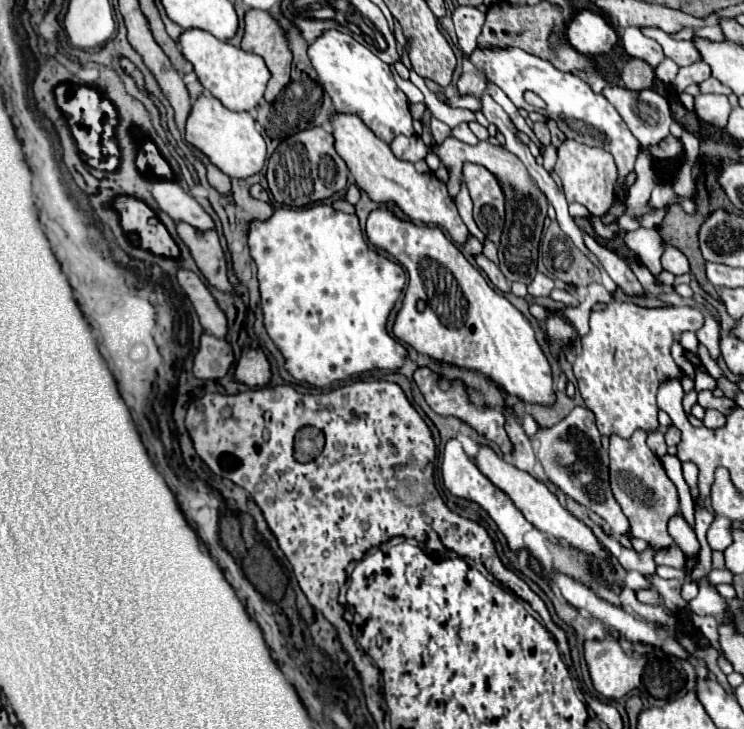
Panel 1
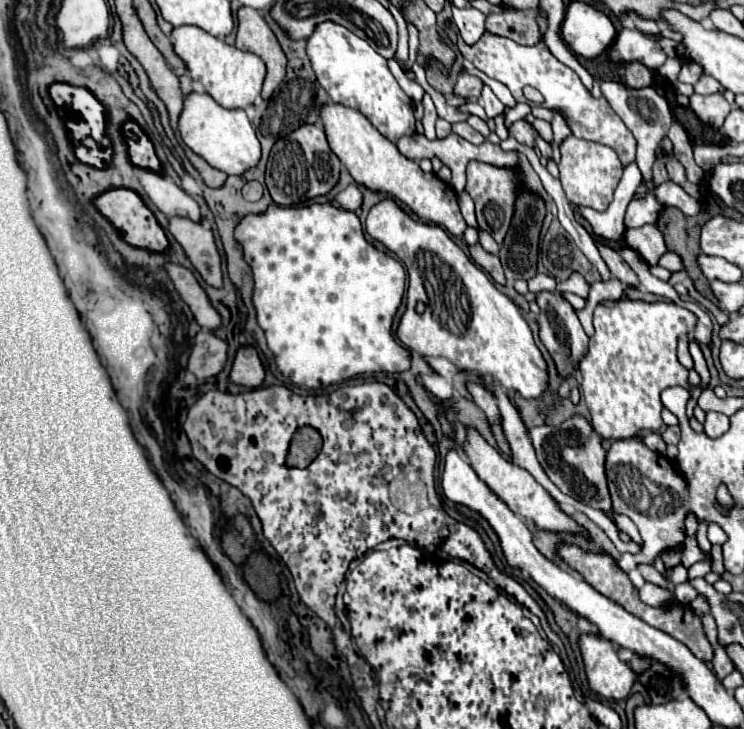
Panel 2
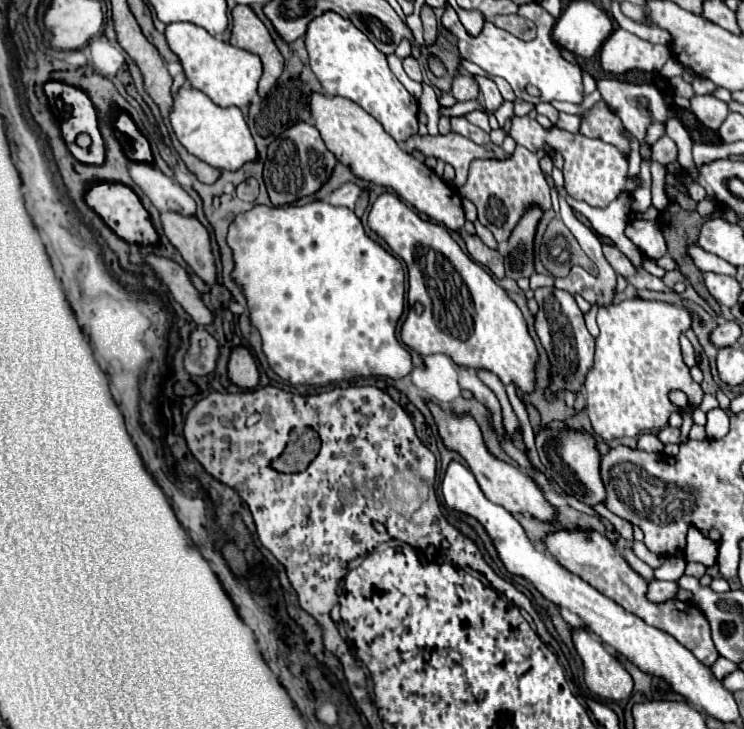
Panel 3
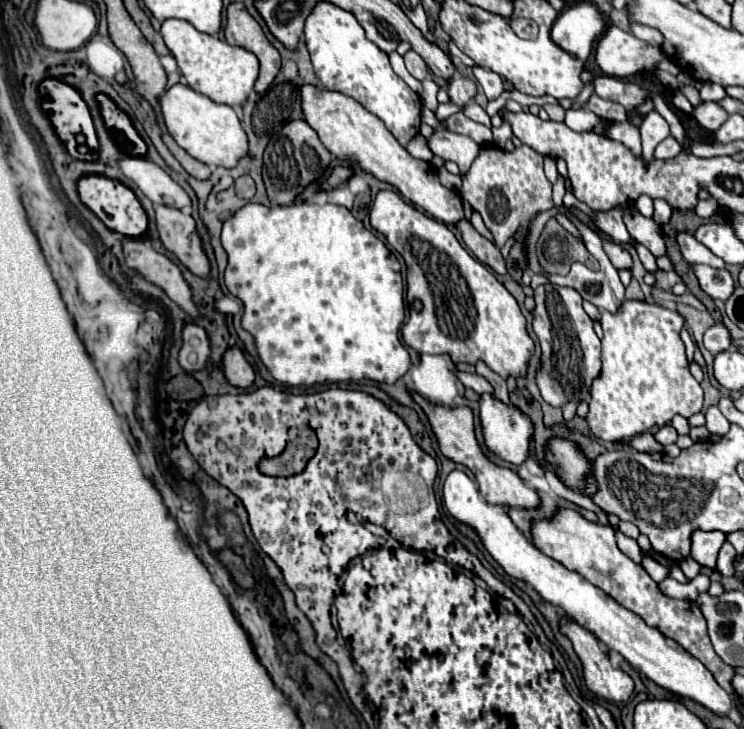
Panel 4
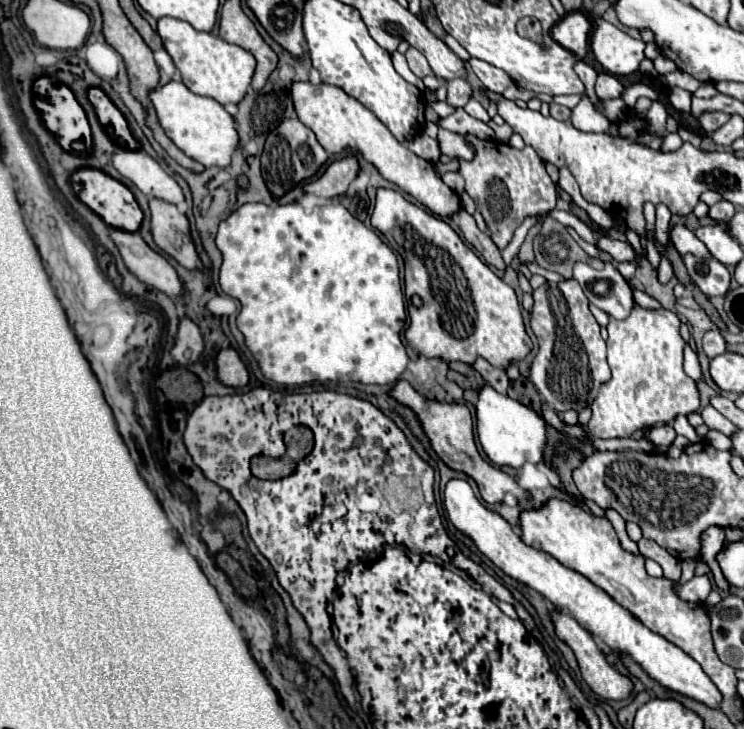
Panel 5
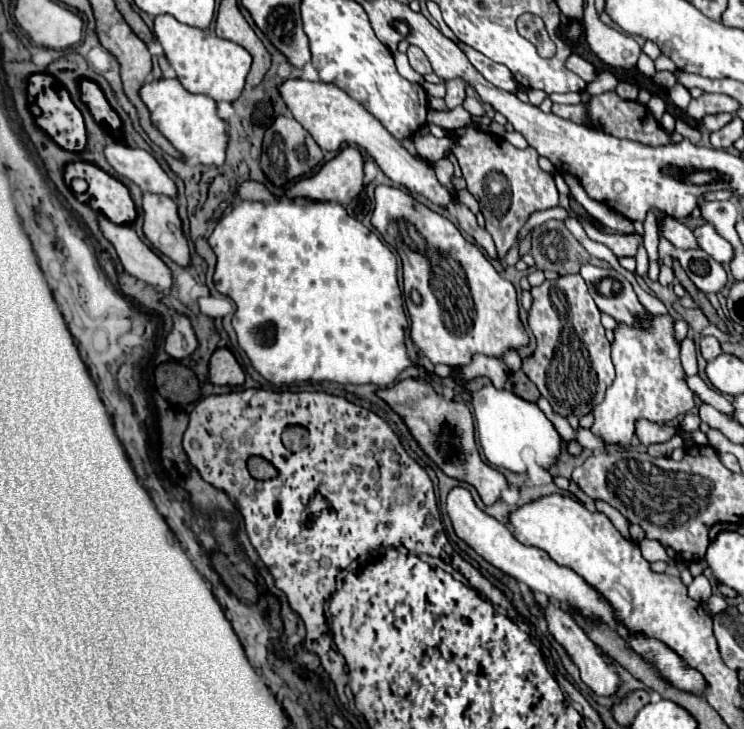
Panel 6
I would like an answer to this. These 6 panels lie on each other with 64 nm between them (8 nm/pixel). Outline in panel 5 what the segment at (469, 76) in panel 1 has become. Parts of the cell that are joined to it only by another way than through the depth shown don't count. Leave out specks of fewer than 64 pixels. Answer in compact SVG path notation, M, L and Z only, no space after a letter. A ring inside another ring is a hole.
M454 78L446 86L448 86L448 100L446 102L456 108L466 106L466 102L472 96L472 86L464 78Z

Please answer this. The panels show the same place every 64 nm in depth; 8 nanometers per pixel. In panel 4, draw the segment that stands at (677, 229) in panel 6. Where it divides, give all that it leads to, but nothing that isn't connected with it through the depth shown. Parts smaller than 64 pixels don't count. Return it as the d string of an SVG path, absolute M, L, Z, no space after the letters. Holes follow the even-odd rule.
M680 236L680 250L690 264L706 264L718 270L726 268L726 262L714 256L708 248L704 248L704 244L700 244L694 236Z

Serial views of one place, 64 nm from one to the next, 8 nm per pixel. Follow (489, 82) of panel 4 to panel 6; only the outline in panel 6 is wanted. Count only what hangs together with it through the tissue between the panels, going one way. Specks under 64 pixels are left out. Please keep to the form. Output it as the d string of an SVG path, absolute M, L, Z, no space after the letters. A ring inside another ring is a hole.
M460 44L460 48L464 50L464 54L468 56L470 64L496 88L500 90L514 90L516 88L516 82L514 82L514 76L512 72L508 72L508 68L504 68L502 64L496 64L492 60L488 60L486 56L480 56L480 52L472 52L472 48L468 48L466 44Z

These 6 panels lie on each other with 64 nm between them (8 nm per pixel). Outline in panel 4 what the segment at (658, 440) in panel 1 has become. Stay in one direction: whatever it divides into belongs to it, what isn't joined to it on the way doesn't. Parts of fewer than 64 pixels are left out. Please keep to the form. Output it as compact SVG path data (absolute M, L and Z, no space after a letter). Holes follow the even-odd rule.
M644 432L644 434L636 436L636 438L630 442L630 446L636 448L638 452L662 452L662 444L656 442L650 432Z

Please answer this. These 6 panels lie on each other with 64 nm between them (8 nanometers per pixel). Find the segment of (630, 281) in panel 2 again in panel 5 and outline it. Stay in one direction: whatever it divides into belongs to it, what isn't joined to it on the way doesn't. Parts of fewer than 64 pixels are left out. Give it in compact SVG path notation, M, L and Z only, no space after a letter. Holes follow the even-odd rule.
M598 236L598 246L612 256L614 262L632 262L634 260L634 250L628 242L614 240L610 236Z

